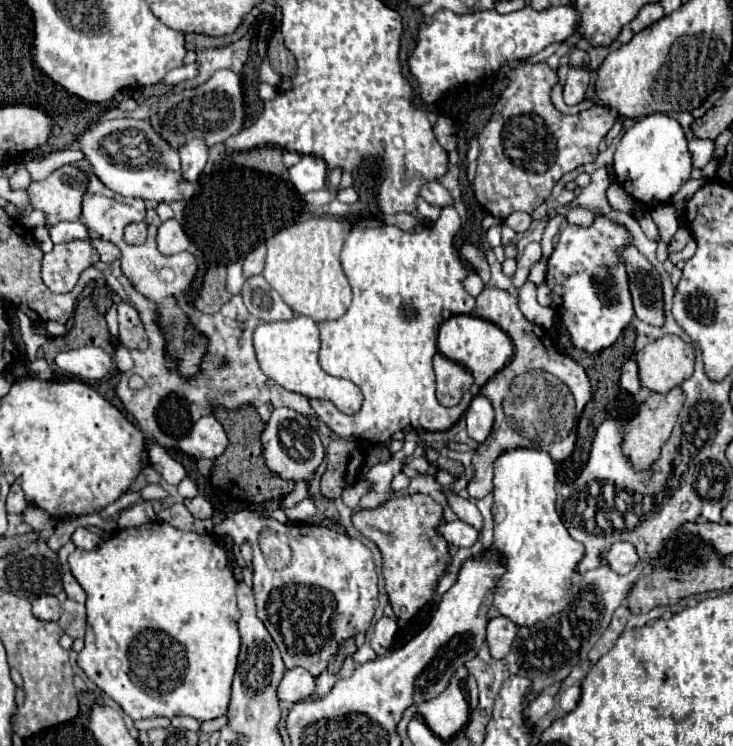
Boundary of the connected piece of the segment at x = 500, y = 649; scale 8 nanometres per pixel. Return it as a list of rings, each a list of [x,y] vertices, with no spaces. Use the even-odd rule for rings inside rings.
[[[493,618],[487,626],[487,644],[491,650],[491,656],[501,660],[509,654],[511,644],[515,640],[517,626],[509,618]]]

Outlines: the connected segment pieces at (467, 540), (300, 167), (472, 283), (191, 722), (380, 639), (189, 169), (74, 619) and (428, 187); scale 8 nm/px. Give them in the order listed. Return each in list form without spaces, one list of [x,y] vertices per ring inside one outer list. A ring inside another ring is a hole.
[[[451,520],[451,522],[441,522],[437,532],[451,544],[457,548],[471,548],[479,536],[479,532],[469,526],[463,520]]]
[[[301,156],[301,162],[289,168],[289,178],[299,194],[321,190],[327,184],[327,164],[317,156]]]
[[[469,272],[469,276],[463,280],[463,286],[471,296],[477,296],[483,290],[483,280],[475,272]]]
[[[189,716],[171,718],[171,726],[179,728],[179,730],[199,730],[199,722],[195,718],[189,718]]]
[[[383,616],[377,620],[375,628],[373,628],[373,636],[371,636],[371,646],[373,650],[383,656],[389,648],[391,648],[391,642],[393,642],[393,636],[397,632],[397,622],[395,618],[389,618],[389,616]]]
[[[195,138],[191,142],[187,142],[181,150],[179,150],[179,158],[181,158],[181,170],[183,170],[183,180],[185,182],[197,182],[205,162],[207,162],[207,144],[201,138]]]
[[[65,600],[63,602],[63,614],[57,620],[57,624],[63,628],[65,634],[71,638],[83,638],[85,636],[85,606],[75,602],[75,600]]]
[[[435,180],[435,182],[427,182],[427,184],[423,184],[421,186],[421,192],[419,192],[429,204],[435,204],[435,206],[449,206],[449,204],[453,204],[453,198],[451,198],[451,194]]]

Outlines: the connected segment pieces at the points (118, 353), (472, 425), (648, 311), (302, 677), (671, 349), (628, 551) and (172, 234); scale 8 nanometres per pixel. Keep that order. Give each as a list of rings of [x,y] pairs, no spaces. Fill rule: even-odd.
[[[117,346],[117,350],[115,350],[115,362],[117,362],[117,368],[121,372],[127,372],[127,370],[133,368],[133,358],[131,358],[131,354],[129,354],[129,350],[125,346]]]
[[[475,396],[473,402],[469,404],[467,412],[465,412],[465,420],[467,420],[467,434],[469,438],[473,438],[475,442],[485,442],[487,436],[491,434],[493,428],[493,406],[485,396]]]
[[[633,246],[619,248],[619,260],[627,266],[627,278],[631,286],[635,316],[647,324],[663,324],[663,294],[661,278],[649,260]]]
[[[293,668],[285,672],[277,696],[281,702],[299,702],[309,698],[313,690],[315,690],[315,678],[303,668]]]
[[[667,334],[637,352],[643,388],[665,394],[693,374],[695,348],[675,334]]]
[[[617,542],[605,552],[605,562],[617,572],[617,574],[629,574],[635,564],[639,562],[639,554],[635,546],[629,542]]]
[[[167,220],[159,226],[157,248],[161,254],[167,254],[167,256],[183,252],[189,248],[189,238],[177,220]]]

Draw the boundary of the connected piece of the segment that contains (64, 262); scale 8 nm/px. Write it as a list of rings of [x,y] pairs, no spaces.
[[[73,240],[61,246],[55,246],[49,254],[43,256],[41,268],[43,268],[43,282],[47,284],[49,290],[53,292],[71,292],[73,286],[77,284],[81,272],[89,266],[93,266],[99,260],[97,250],[91,246],[91,240]]]

